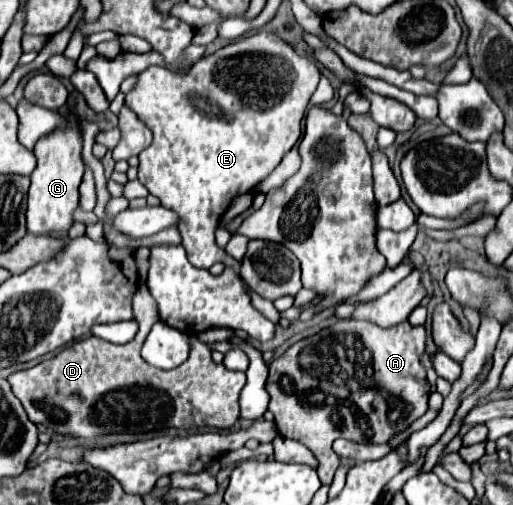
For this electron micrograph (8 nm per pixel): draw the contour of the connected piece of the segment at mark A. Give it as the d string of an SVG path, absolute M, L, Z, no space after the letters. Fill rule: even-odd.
M348 318L348 320L338 320L336 324L332 324L328 328L322 328L314 336L302 338L300 342L290 346L280 358L270 362L270 376L268 376L268 382L266 382L266 390L270 394L268 410L274 414L274 422L278 426L278 432L284 438L298 440L298 442L302 442L304 446L308 446L312 450L312 454L318 460L318 476L320 476L320 481L323 485L330 485L332 483L335 472L339 467L339 463L335 463L335 453L332 448L332 442L336 438L348 438L348 440L354 440L354 442L384 444L384 442L388 442L390 436L394 436L396 432L406 430L416 418L420 418L428 410L428 390L430 390L430 386L428 386L428 380L426 380L426 368L420 362L420 354L424 350L426 350L426 330L424 330L424 326L410 326L408 322L402 322L402 324L392 326L392 328L380 328L380 326L362 322L362 320Z

